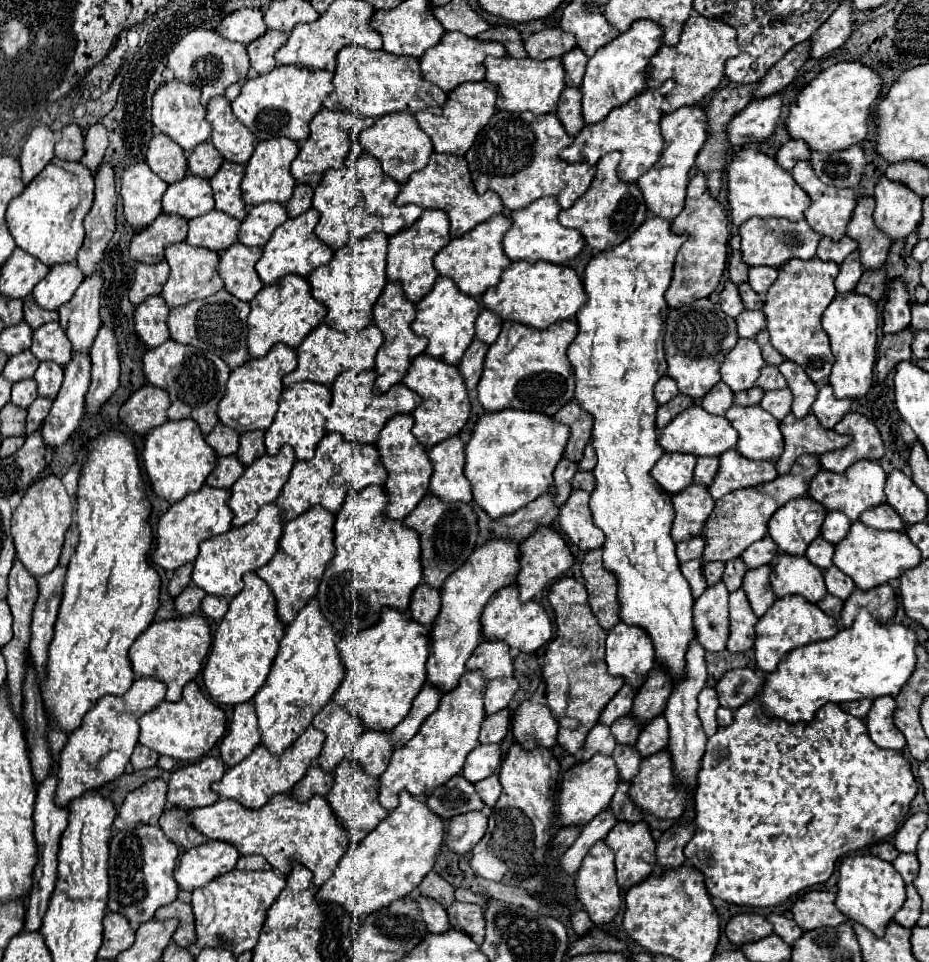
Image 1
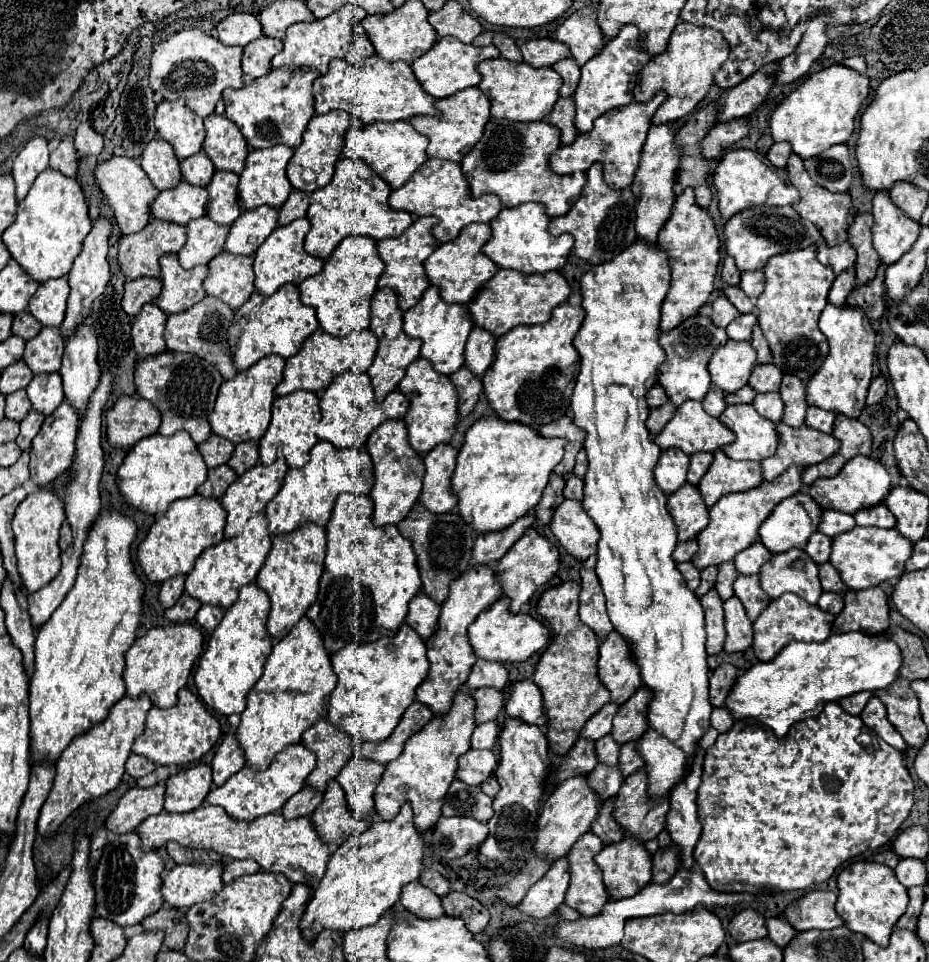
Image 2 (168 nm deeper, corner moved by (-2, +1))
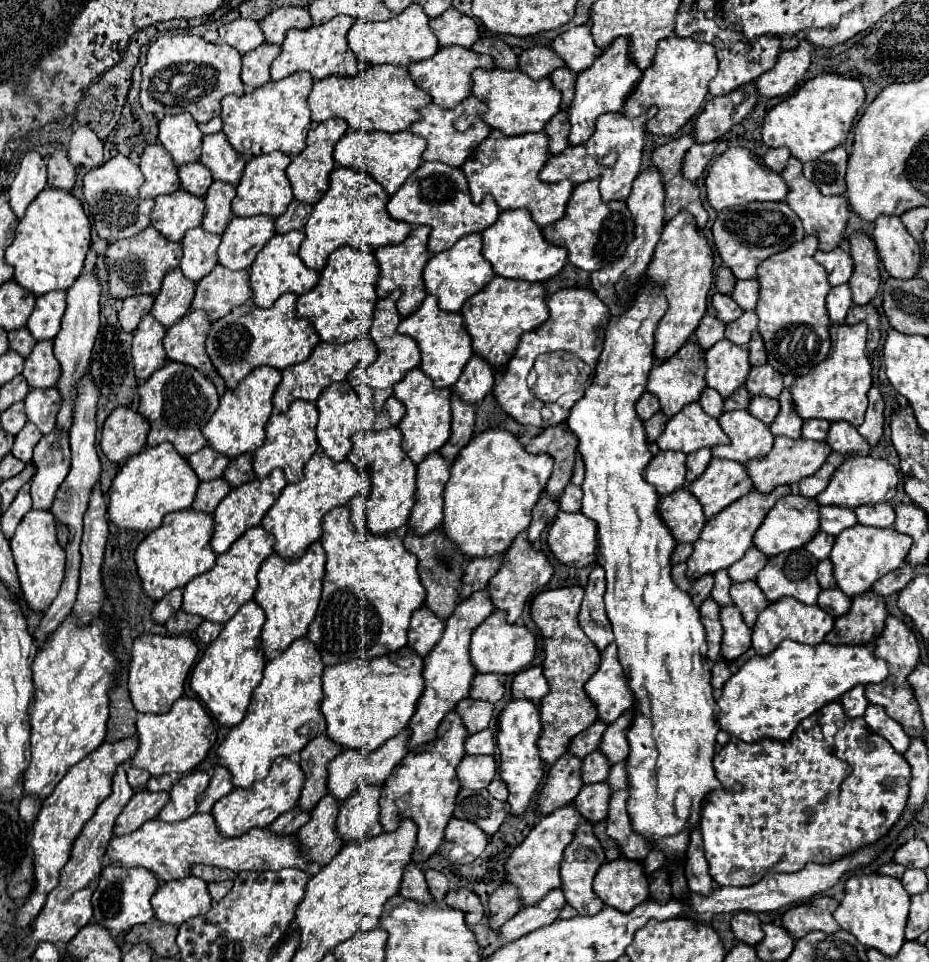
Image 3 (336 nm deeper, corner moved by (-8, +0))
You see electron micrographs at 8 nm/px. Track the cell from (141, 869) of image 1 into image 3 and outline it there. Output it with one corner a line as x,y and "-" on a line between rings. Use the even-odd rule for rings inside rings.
114,865
106,867
102,871
102,877
98,881
98,889
92,895
92,907
94,907
94,923
124,933
130,931
134,925
146,923
154,917
150,897
156,893
158,879
148,869
114,869

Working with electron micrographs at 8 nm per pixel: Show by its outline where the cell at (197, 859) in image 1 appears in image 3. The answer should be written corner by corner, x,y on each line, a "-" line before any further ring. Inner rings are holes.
194,875
182,881
162,883
150,903
154,909
154,919
174,927
180,927
192,917
204,915
212,907
206,883

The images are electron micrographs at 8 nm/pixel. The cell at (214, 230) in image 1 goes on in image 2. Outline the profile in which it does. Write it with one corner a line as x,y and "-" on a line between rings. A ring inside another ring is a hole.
200,216
186,224
188,240
178,252
180,264
192,268
196,264
208,264
216,254
224,250
230,228
212,222
208,216

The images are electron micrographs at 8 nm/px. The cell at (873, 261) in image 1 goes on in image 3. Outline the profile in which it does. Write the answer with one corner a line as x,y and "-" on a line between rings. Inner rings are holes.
854,233
848,241
850,255
854,259
854,271
848,281
848,287
852,291
854,305
868,305
880,285
880,273
878,273
878,253
870,237
864,233

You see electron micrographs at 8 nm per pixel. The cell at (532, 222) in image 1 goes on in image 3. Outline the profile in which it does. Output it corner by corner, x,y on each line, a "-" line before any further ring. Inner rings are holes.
526,209
500,213
498,221
482,233
482,255
490,261
496,275
530,283
554,277
566,263
566,249
550,245
542,237
542,231
534,225
530,213
526,213

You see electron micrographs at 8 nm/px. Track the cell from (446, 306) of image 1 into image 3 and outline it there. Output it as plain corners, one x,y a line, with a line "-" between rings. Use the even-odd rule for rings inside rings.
428,295
424,299
422,307
414,315
400,321
398,333
408,335
418,343
420,353
422,353
420,369
424,371
424,375
428,375
432,379
434,387
440,387
440,389
454,387
454,383
462,375
464,365
472,357
470,335
466,333
466,329
462,329
462,315
460,313
446,313
446,311
438,309
436,297

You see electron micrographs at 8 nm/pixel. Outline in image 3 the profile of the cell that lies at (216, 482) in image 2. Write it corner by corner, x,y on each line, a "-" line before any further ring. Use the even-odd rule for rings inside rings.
214,479
214,481
206,481
198,485
198,493
196,499
192,503
190,509
194,511
202,511
202,513
214,513
214,509
218,507
218,503
230,493
230,485
226,485
224,479

